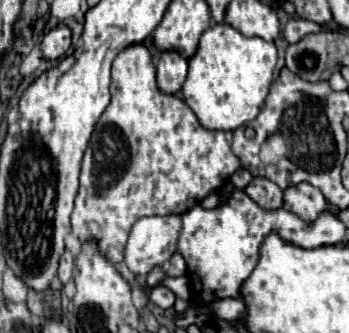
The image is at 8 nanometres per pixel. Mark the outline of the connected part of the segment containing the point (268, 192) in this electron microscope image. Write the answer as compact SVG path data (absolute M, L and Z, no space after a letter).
M253 178L245 188L247 196L255 200L263 210L279 210L283 208L283 190L267 178Z

